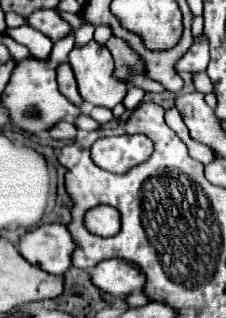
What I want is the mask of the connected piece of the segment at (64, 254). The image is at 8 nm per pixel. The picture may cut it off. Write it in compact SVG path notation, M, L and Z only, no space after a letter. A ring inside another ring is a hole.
M50 223L26 231L26 235L16 243L20 255L46 273L62 275L70 267L70 251L74 241L66 231L66 225Z

